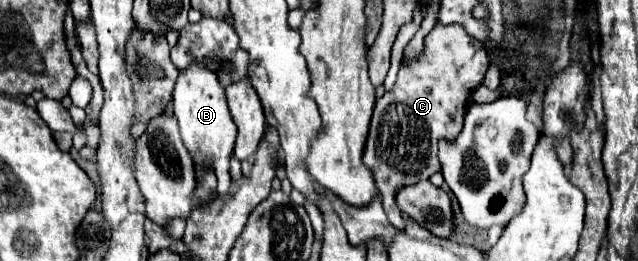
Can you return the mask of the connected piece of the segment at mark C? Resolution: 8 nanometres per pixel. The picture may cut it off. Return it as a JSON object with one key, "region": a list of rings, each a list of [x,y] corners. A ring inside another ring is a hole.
{"region":[[[437,24],[425,38],[423,54],[407,68],[401,68],[393,90],[377,100],[363,150],[363,164],[373,172],[391,224],[403,224],[403,214],[395,204],[395,192],[401,186],[427,180],[441,170],[437,158],[439,140],[457,138],[463,128],[465,104],[471,90],[483,82],[487,68],[489,56],[479,40],[469,38],[459,24]]]}

